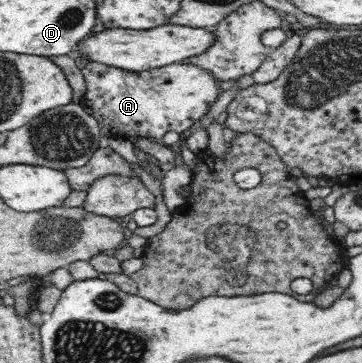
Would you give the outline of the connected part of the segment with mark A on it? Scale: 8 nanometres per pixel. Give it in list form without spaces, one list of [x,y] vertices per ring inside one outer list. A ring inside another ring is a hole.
[[[88,62],[82,73],[85,94],[79,105],[97,119],[102,134],[108,137],[160,139],[171,130],[182,133],[207,112],[219,94],[218,80],[207,71],[183,62],[141,72]]]

